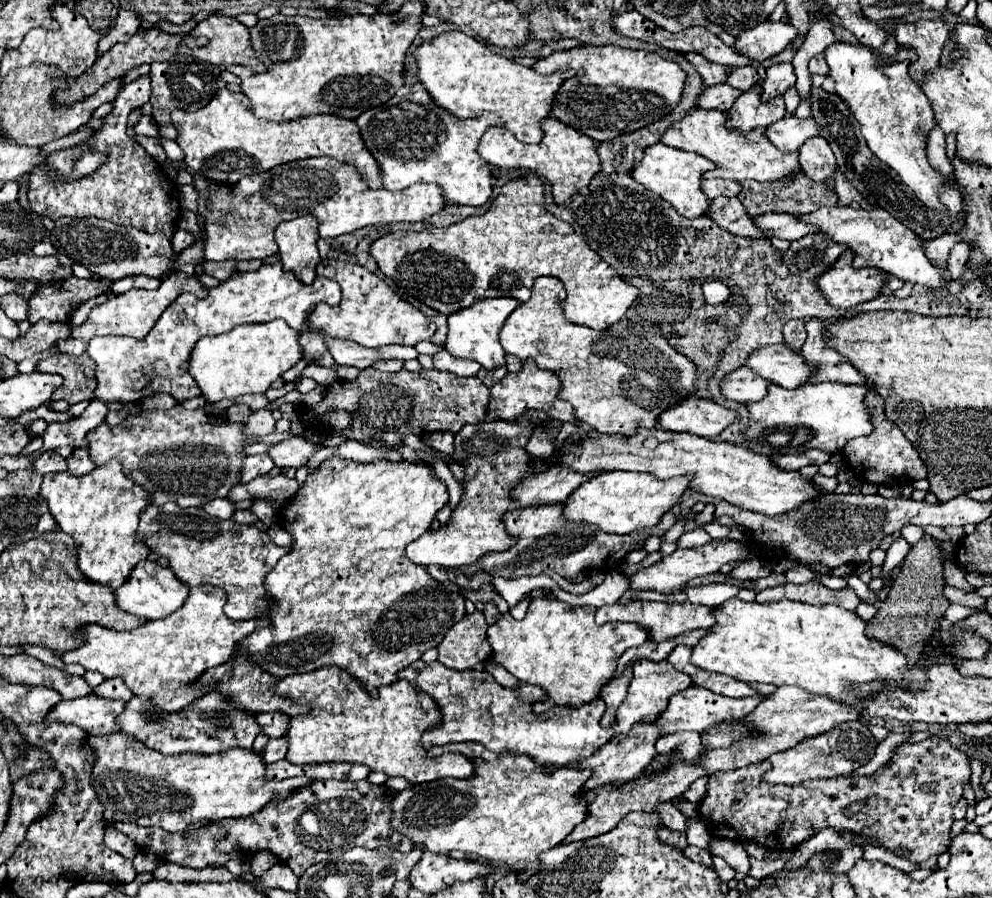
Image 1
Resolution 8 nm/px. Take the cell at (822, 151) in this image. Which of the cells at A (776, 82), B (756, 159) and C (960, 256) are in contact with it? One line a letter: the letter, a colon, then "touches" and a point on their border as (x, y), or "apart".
A: apart
B: touches (798, 161)
C: apart

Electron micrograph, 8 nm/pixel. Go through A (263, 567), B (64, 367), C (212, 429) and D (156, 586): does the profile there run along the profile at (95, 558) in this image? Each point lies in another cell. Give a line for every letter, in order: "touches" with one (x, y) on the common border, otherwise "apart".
A: touches (137, 528)
B: apart
C: touches (128, 477)
D: touches (130, 573)

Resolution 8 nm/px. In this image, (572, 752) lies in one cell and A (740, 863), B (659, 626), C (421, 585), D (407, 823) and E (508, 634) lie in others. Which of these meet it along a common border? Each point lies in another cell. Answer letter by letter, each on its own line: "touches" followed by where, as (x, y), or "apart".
A: apart
B: apart
C: touches (405, 668)
D: touches (509, 751)
E: touches (554, 705)

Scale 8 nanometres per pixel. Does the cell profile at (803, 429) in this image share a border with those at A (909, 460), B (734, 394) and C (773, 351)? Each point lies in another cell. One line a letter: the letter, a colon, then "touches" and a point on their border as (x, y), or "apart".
A: touches (869, 421)
B: touches (761, 398)
C: touches (788, 388)

